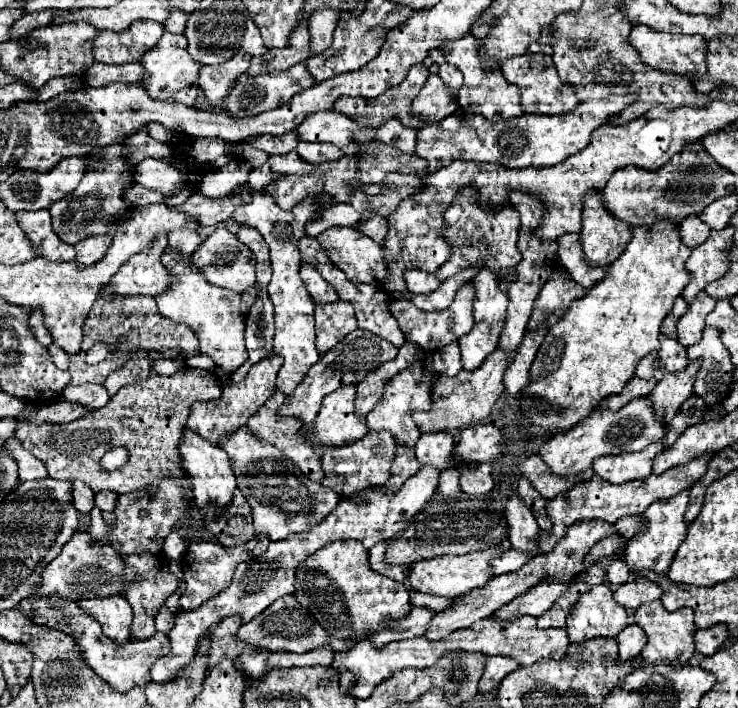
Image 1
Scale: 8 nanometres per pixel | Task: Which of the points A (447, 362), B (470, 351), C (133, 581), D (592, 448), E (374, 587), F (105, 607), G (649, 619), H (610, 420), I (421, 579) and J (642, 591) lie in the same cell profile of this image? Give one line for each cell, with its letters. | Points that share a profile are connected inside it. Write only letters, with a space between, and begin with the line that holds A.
A
B
C
D H
E
F
G
I
J

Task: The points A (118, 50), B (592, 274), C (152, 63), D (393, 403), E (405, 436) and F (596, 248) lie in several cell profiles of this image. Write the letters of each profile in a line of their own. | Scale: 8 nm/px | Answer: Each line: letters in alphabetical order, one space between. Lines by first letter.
A
B
C
D E
F

